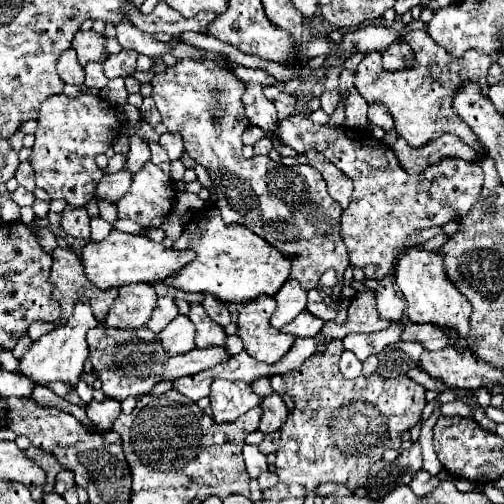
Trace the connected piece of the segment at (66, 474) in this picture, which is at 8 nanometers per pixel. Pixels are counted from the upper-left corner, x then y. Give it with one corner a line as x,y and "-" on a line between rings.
62,470
58,476
56,476
56,492
58,494
64,494
68,488
74,488
76,482
74,482
74,474
70,470

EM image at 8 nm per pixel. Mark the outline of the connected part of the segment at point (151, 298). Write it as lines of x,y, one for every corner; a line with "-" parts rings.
128,284
120,288
120,294
116,298
116,302
110,306
108,310
108,318
104,322
104,326
112,326
112,328
140,328
148,322
148,318
152,316
152,306
156,306
156,290
152,284

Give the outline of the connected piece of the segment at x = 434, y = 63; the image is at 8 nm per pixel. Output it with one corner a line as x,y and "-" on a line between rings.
424,30
408,32
404,36
404,41
416,54
416,66
398,70
398,72
388,72
382,68
380,54
378,52
370,54
358,64
358,68
354,72
354,88
358,90
358,94
368,104
380,102
382,106
386,106
390,116
394,118
398,136
402,136
414,148
424,146
426,142
438,138
444,132
452,132
482,154
484,148
478,142
476,134
472,134
472,130
452,110
452,96
454,96
456,86
464,80
474,80
476,84
482,86
482,90
486,94
488,92
486,74
492,64
492,58
488,54
480,54
478,50
468,50
464,54
464,58
452,58
452,54
448,54
448,50
444,50
442,46
432,42
430,34

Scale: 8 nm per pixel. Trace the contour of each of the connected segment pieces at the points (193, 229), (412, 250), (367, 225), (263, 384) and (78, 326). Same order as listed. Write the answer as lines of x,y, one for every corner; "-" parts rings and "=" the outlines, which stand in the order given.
216,206
194,212
190,224
186,224
182,236
172,244
172,248
188,248
196,258
160,284
190,294
212,294
222,302
244,304
252,302
252,298
258,298
260,294
274,296
290,274
290,260
282,252
242,224
224,224
=
420,244
406,248
406,254
402,254
396,262
394,280
408,302
406,314
410,322
432,322
440,326
454,326
458,328
458,336
460,336
456,346
460,350
466,348
466,336
470,328
468,316
472,312
472,306
468,304
464,294
460,294
460,290
456,290
452,282
448,282
448,276
444,274
444,254
440,254
438,250
426,252
420,248
=
304,114
282,120
278,124
278,136
298,154
318,150
354,182
354,194
350,206
342,212
340,224
350,266
360,268
366,278
388,278
394,270
394,256
398,250
406,248
410,234
462,220
482,194
484,172
476,162
442,158
440,162
428,164
420,174
408,174
402,170
394,152
372,134
346,126
316,126
=
267,377
256,379
251,384
251,388
260,397
271,396
272,394
274,394
272,393
269,379
=
88,298
78,300
78,304
74,306
72,316
56,326
52,332
44,334
40,340
36,340
30,350
18,360
18,368
16,374
26,376
34,386
48,386
50,382
64,382
66,386
74,388
76,382
80,380
80,374
84,370
84,362
88,360
88,344
86,344
86,332
90,328
98,326
92,310
90,310
90,302

